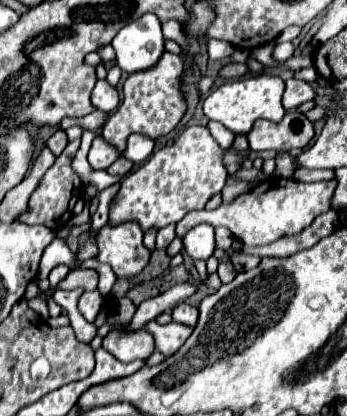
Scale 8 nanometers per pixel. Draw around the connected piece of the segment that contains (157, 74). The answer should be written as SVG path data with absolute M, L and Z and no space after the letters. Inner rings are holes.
M164 51L160 61L152 69L146 69L144 73L132 73L124 83L122 105L110 115L108 123L102 129L104 139L116 145L118 151L122 153L130 133L142 133L152 139L160 135L168 135L178 125L178 121L186 111L186 101L180 93L182 71L184 71L184 61L180 59L180 55Z

